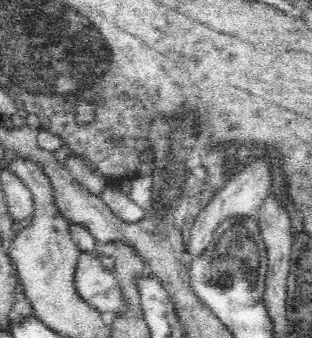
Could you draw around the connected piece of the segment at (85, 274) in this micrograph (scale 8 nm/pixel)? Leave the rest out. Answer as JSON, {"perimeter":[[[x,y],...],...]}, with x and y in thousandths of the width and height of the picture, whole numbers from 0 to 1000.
{"perimeter":[[[260,743],[237,846],[256,885],[324,929],[369,926],[375,935],[417,920],[372,817],[333,796],[308,754]]]}

